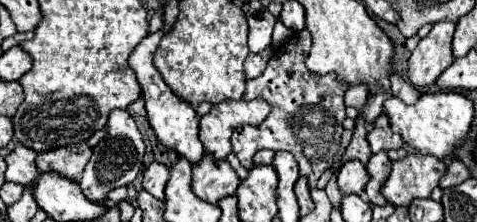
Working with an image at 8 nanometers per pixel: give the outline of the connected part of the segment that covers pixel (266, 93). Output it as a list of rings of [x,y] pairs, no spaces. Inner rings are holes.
[[[307,30],[295,32],[281,48],[277,48],[263,74],[247,80],[243,100],[263,98],[271,106],[271,112],[259,126],[249,126],[249,124],[239,126],[233,132],[231,142],[233,142],[235,156],[245,168],[253,166],[253,154],[261,148],[289,150],[299,164],[299,174],[305,176],[311,186],[315,186],[321,174],[331,166],[333,156],[337,154],[341,142],[343,120],[345,120],[343,94],[347,86],[339,82],[339,88],[333,90],[331,86],[323,84],[321,76],[309,72],[305,66],[309,48],[311,48],[309,32]],[[305,88],[311,92],[311,98],[305,96]]]

